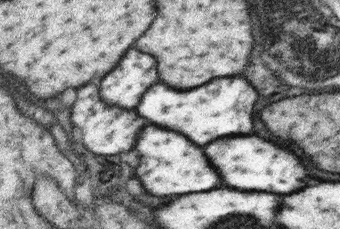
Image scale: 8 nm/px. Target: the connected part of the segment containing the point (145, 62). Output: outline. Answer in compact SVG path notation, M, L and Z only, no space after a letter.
M130 49L130 53L122 57L122 65L100 83L101 100L122 109L135 109L141 103L144 91L158 81L156 59L148 53Z

